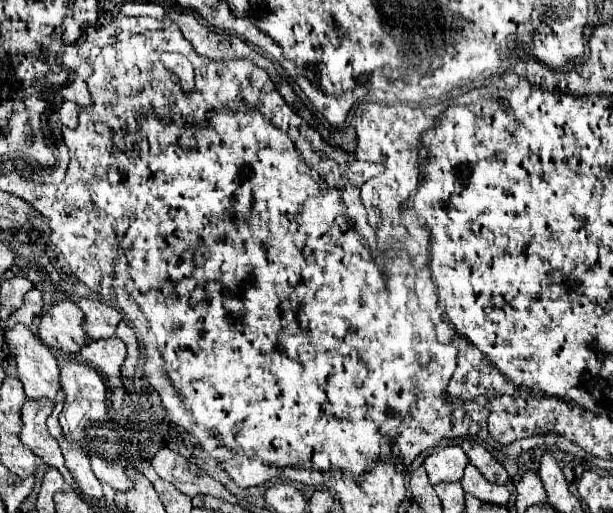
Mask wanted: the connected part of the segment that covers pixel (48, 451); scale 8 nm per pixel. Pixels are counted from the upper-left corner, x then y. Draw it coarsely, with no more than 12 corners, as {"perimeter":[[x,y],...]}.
{"perimeter":[[26,400],[20,440],[44,464],[60,470],[66,484],[76,480],[64,468],[60,446],[46,430],[54,404]]}

